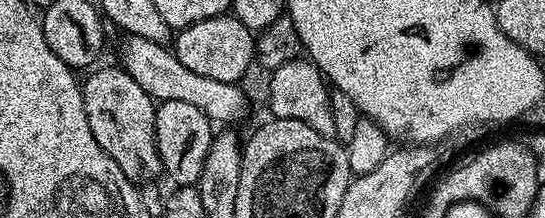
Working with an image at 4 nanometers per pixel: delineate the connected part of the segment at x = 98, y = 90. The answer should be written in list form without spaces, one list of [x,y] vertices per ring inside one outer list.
[[[114,66],[103,70],[94,68],[85,75],[86,82],[84,78],[81,83],[84,112],[88,116],[88,128],[92,128],[92,136],[96,136],[96,144],[116,160],[116,168],[124,172],[129,182],[143,184],[162,174],[162,161],[154,139],[156,102],[126,70]]]

